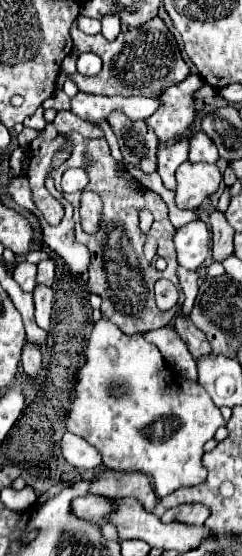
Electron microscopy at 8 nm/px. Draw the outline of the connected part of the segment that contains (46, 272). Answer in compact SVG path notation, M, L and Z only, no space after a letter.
M47 259L47 261L41 261L37 265L37 269L39 269L37 271L37 283L51 287L53 279L55 279L55 263L51 259Z

